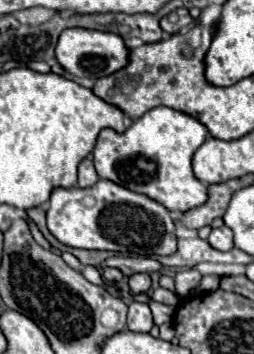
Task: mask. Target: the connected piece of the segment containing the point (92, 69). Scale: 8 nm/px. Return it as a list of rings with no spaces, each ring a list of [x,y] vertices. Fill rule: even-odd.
[[[74,27],[62,31],[56,45],[56,59],[60,61],[64,71],[74,77],[88,77],[92,81],[124,69],[124,65],[128,65],[128,57],[130,49],[126,47],[124,39],[116,33],[102,33],[102,31],[88,31]]]

